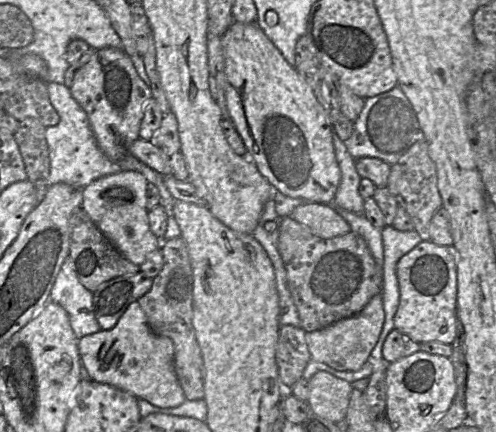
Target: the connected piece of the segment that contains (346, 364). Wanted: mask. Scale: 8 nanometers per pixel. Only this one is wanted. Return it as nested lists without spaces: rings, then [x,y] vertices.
[[[382,295],[374,296],[357,314],[341,319],[321,330],[307,332],[306,343],[311,359],[338,371],[358,371],[363,367],[377,341],[385,322]]]

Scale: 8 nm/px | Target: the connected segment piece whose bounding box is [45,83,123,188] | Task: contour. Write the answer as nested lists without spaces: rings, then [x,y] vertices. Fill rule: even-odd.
[[[47,83],[49,100],[59,116],[59,122],[46,127],[45,138],[49,150],[49,185],[64,183],[84,188],[96,179],[123,171],[99,148],[84,110],[64,84]]]

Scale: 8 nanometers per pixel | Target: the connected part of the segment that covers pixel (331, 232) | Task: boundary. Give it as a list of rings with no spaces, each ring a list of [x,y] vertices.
[[[306,202],[296,207],[290,216],[312,233],[324,239],[351,232],[349,223],[332,204]]]

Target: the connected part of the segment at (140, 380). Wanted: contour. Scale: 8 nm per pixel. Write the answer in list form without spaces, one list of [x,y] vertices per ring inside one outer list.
[[[138,302],[128,306],[113,328],[80,338],[78,349],[88,377],[96,382],[120,388],[159,408],[176,407],[186,400],[175,373],[173,342],[150,329]]]

